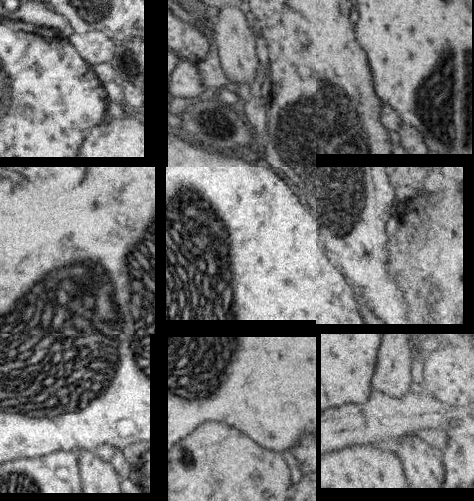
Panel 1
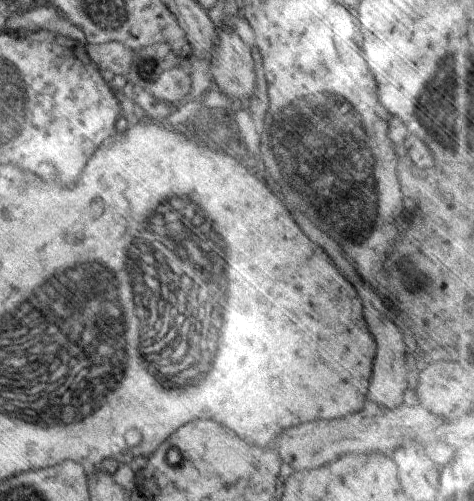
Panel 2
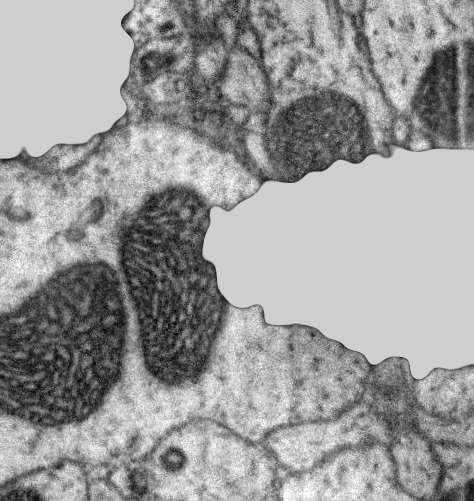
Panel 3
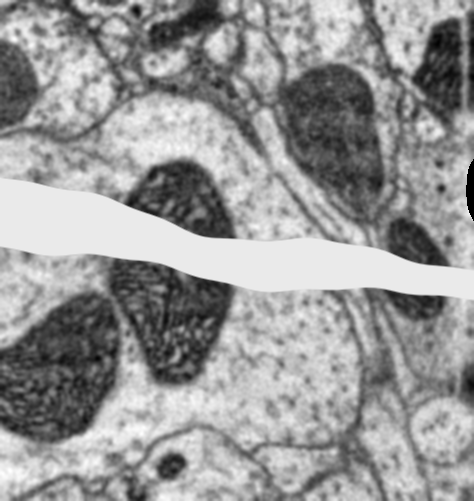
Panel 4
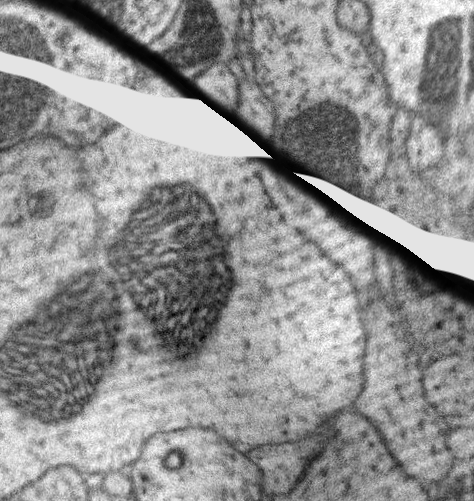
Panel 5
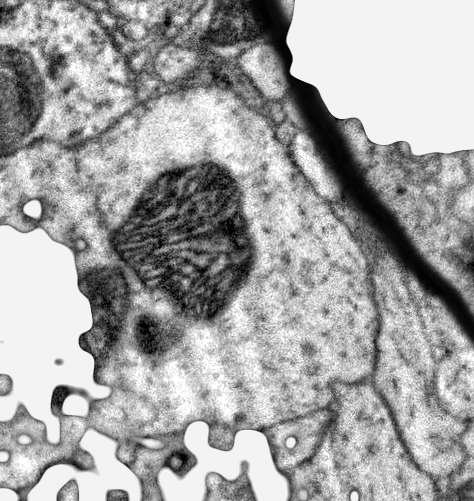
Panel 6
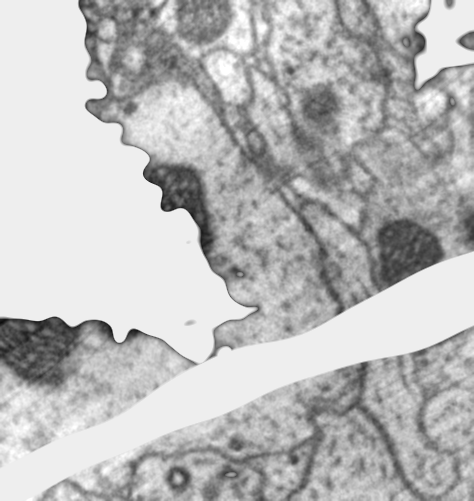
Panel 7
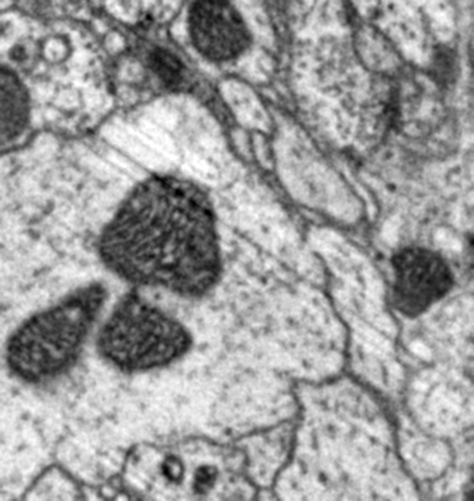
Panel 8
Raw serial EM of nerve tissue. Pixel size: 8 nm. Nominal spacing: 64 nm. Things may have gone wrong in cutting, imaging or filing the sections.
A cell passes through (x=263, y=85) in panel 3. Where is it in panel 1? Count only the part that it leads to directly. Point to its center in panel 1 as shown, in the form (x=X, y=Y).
(x=237, y=45)

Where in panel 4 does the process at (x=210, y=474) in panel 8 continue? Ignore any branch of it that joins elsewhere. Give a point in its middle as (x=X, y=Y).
(x=201, y=478)

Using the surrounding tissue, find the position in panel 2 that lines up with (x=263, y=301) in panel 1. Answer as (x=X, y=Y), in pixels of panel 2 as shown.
(x=255, y=316)

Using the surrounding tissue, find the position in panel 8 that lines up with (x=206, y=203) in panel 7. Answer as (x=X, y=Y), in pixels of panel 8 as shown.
(x=217, y=226)

